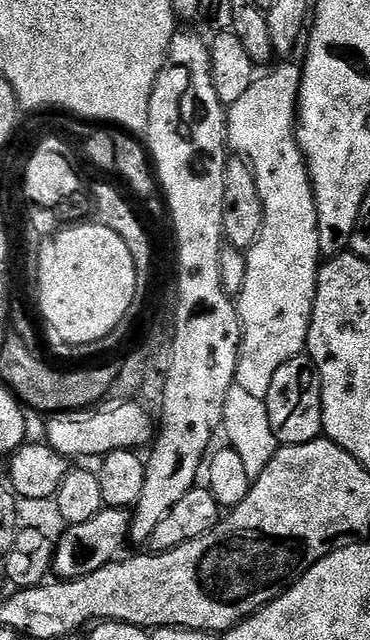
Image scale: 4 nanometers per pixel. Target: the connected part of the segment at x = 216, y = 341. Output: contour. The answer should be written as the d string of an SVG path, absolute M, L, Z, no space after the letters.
M177 31L173 35L167 61L153 87L145 145L153 158L157 181L161 186L165 205L171 208L171 221L175 224L175 241L179 244L179 307L174 310L174 364L165 373L167 382L161 402L163 421L161 417L161 428L149 449L151 458L148 456L145 461L145 488L141 491L141 499L133 506L135 516L131 520L130 540L143 543L150 542L153 531L157 531L157 523L161 523L161 519L165 519L165 515L173 511L173 506L190 489L196 488L198 481L195 480L198 477L200 480L205 458L212 448L211 436L215 432L218 434L223 424L225 395L229 395L232 385L235 384L235 372L239 366L239 344L243 341L243 327L239 323L236 302L228 297L221 287L221 250L225 248L223 208L225 171L229 160L229 121L225 116L225 107L221 99L217 99L217 87L213 87L208 42L202 41L195 33Z

